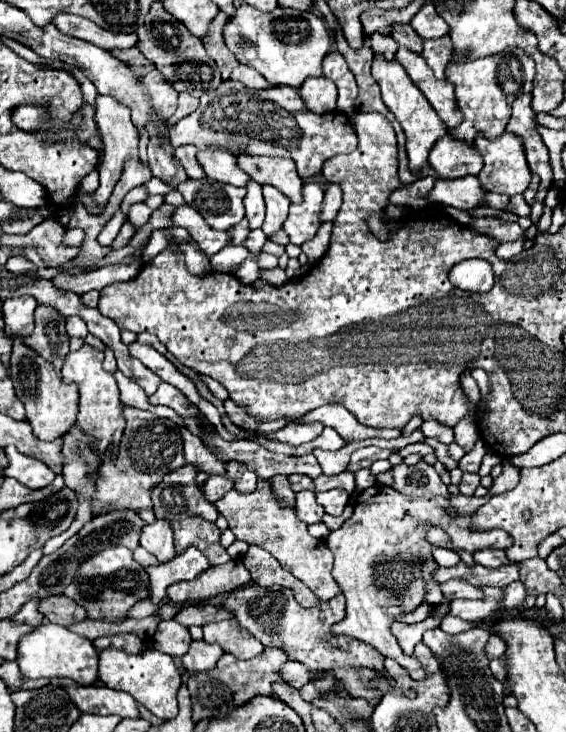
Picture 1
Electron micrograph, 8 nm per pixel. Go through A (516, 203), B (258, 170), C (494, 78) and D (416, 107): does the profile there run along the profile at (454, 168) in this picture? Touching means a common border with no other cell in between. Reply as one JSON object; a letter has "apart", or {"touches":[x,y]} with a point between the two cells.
{"A":"apart","B":"apart","C":{"touches":[459,140]},"D":{"touches":[434,146]}}

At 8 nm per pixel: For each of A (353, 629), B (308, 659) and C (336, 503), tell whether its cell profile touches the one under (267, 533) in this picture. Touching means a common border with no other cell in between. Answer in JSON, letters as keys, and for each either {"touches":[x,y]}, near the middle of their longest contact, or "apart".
{"A":{"touches":[333,567]},"B":{"touches":[332,597]},"C":"apart"}

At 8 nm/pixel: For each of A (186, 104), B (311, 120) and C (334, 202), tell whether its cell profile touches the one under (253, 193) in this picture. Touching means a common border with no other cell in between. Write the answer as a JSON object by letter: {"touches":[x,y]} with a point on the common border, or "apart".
{"A":"apart","B":"apart","C":"apart"}

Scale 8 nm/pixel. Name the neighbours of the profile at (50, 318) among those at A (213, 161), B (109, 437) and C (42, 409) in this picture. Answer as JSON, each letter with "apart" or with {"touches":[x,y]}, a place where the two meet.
{"A":"apart","B":{"touches":[63,361]},"C":{"touches":[39,355]}}

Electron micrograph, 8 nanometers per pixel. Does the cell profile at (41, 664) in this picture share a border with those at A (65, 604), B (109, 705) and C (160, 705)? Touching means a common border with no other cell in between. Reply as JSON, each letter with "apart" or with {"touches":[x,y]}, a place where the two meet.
{"A":{"touches":[57,624]},"B":{"touches":[75,681]},"C":{"touches":[97,665]}}

